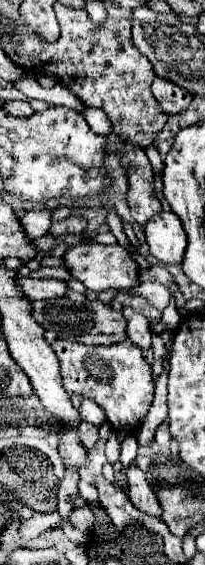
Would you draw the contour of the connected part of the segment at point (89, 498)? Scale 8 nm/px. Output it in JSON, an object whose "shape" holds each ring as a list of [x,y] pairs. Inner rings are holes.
{"shape":[[[80,479],[78,482],[80,495],[87,501],[91,507],[99,507],[98,491],[94,485]]]}

